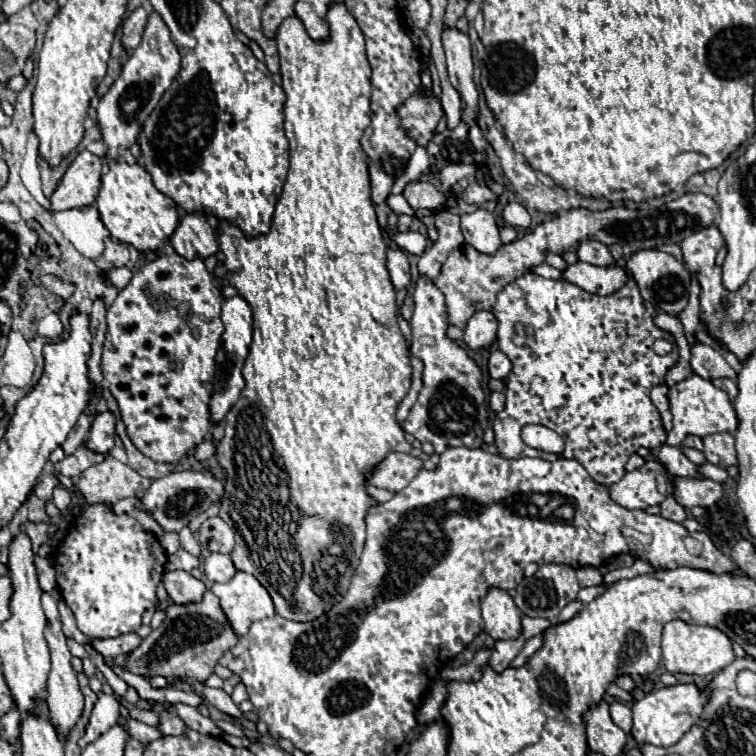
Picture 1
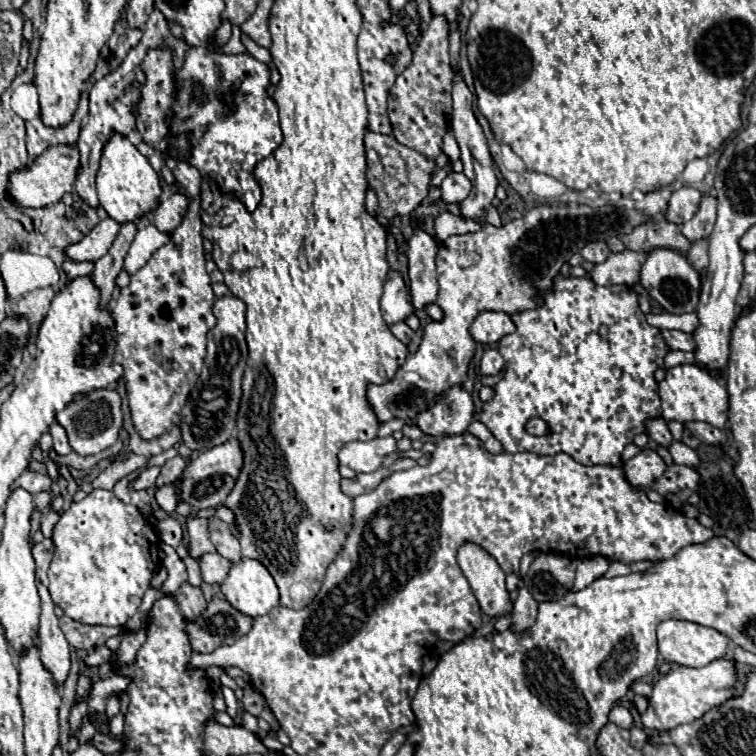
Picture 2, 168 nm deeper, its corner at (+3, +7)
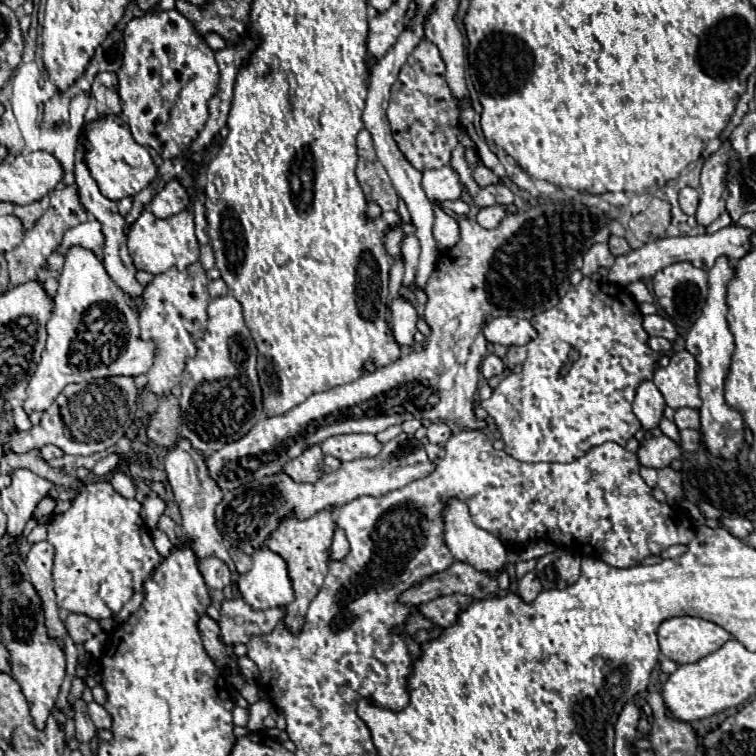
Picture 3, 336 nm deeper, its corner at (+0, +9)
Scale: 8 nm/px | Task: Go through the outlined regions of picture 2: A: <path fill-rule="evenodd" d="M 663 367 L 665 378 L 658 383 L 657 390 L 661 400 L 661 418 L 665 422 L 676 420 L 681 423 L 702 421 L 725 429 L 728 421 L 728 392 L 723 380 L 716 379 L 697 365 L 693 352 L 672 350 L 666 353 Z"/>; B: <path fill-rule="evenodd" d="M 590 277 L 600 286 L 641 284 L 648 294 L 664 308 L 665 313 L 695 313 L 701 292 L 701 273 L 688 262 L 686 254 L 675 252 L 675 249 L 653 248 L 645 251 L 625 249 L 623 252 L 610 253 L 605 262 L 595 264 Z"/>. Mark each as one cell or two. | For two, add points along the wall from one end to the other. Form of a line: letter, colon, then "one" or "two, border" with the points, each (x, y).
A: two, border (695, 363), (679, 363), (665, 369)
B: two, border (649, 251), (640, 265), (639, 277), (641, 283)

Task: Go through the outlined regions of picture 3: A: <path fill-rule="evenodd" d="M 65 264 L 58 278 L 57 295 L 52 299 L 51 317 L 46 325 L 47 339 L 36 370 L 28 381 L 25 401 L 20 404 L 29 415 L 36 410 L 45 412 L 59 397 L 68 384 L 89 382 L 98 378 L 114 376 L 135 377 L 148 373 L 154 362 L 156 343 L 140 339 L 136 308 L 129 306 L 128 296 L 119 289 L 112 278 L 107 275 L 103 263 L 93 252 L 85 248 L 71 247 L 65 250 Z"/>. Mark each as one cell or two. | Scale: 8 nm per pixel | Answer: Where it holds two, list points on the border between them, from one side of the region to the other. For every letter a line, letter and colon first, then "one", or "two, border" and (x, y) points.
A: one

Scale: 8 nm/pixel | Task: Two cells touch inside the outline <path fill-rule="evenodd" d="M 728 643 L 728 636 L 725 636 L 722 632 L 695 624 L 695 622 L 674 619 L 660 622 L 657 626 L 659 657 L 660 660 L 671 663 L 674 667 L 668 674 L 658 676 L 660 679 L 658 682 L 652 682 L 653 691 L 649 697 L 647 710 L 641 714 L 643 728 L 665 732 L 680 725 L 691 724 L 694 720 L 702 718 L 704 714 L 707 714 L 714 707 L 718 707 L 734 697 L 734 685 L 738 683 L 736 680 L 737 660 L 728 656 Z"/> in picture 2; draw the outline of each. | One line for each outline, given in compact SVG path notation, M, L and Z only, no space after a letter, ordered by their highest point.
M664 620L657 626L657 645L660 660L671 663L673 666L686 667L702 667L710 664L713 660L727 657L729 638L714 630L714 628L707 628L695 622L686 620Z
M730 656L713 660L706 666L694 668L675 665L658 682L652 682L653 691L649 697L647 710L641 714L643 728L665 732L680 725L691 724L704 714L734 697L734 685L737 684L736 662Z

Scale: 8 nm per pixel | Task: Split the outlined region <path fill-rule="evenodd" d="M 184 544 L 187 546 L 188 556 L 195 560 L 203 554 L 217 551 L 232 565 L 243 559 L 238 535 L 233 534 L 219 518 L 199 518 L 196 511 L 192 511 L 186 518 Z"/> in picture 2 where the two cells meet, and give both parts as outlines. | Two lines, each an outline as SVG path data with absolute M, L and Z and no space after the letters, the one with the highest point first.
M192 511L186 518L184 544L187 546L188 556L195 560L201 558L203 554L217 552L209 537L209 523L210 519L196 516L196 511Z
M210 517L209 537L212 545L216 547L216 551L231 562L232 565L242 561L240 541L238 535L233 534L222 520L216 517Z

